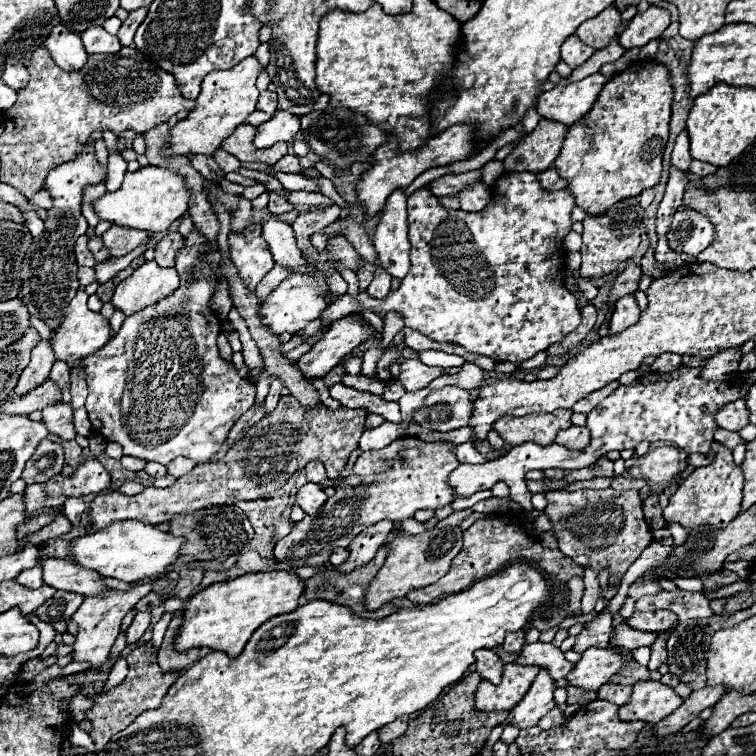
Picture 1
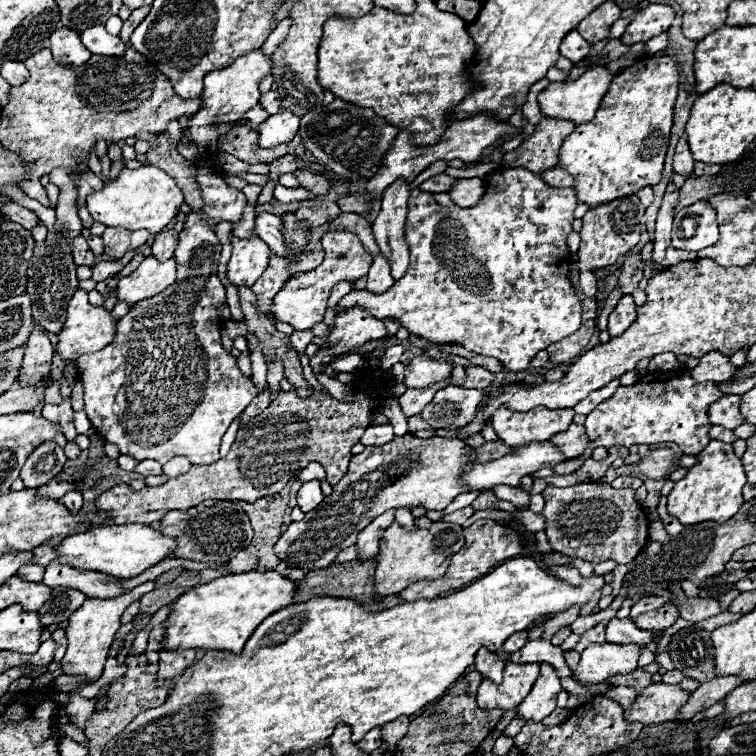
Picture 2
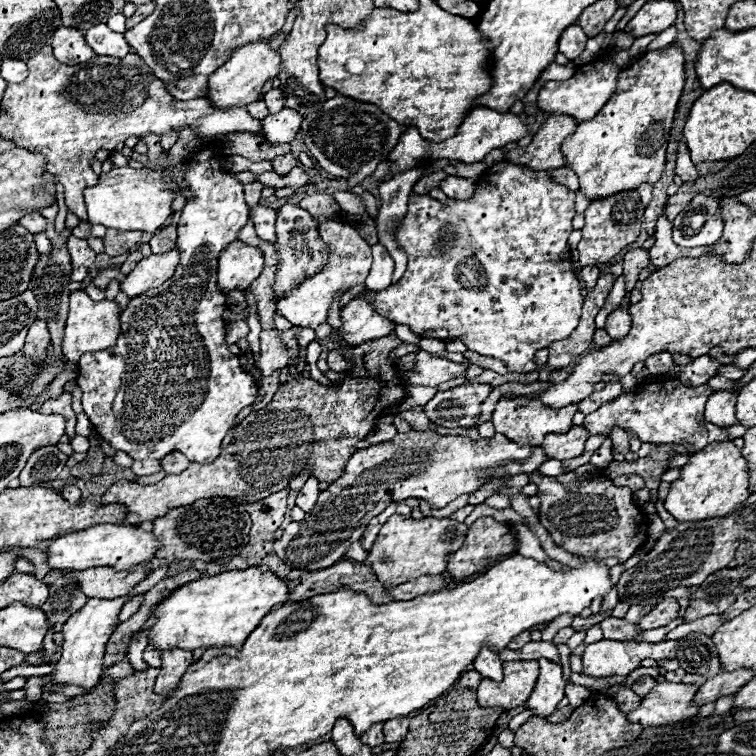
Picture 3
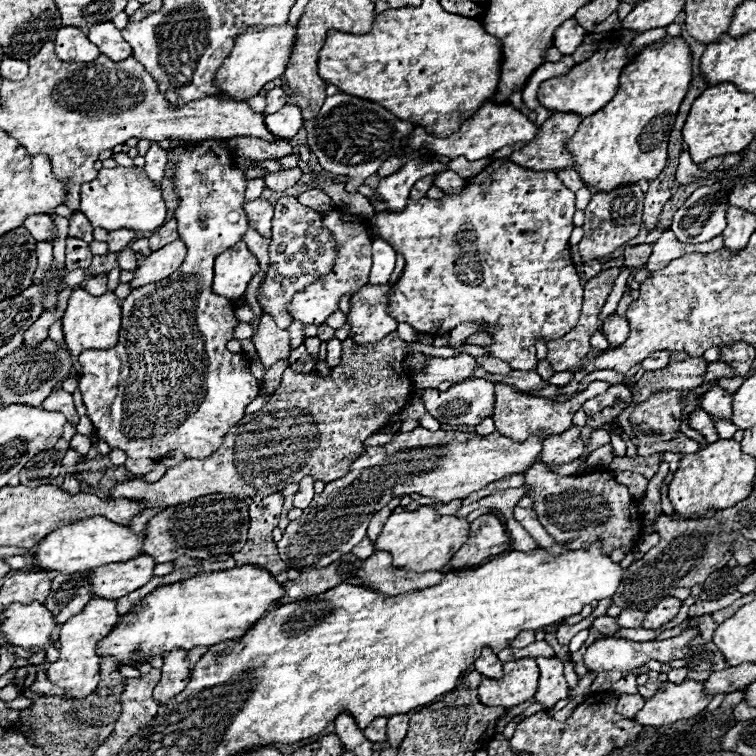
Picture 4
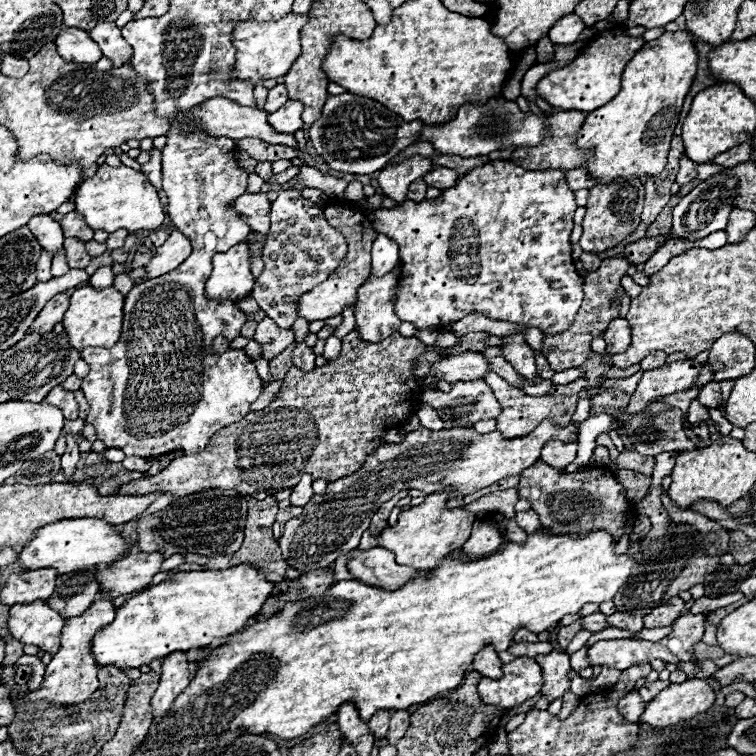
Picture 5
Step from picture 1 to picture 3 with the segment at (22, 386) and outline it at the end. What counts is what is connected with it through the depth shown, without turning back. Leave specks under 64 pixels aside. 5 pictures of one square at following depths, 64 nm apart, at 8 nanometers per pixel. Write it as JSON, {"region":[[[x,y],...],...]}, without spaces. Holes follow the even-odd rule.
{"region":[[[36,320],[26,336],[26,344],[22,348],[22,352],[26,354],[28,360],[40,364],[44,362],[46,356],[46,346],[50,344],[50,334],[48,334],[48,326],[44,320]]]}

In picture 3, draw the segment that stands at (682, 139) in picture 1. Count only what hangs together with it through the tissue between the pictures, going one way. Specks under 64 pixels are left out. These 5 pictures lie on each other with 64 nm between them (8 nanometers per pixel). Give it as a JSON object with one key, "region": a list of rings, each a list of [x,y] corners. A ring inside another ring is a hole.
{"region":[[[680,144],[678,148],[678,158],[676,158],[676,174],[684,180],[684,182],[694,182],[698,178],[698,172],[690,160],[690,152],[686,148],[686,144]]]}

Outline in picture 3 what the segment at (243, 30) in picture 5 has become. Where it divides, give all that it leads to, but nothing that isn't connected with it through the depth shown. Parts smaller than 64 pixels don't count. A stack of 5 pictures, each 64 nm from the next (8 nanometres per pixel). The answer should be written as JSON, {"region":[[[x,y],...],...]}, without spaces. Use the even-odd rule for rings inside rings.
{"region":[[[270,38],[260,42],[250,42],[236,48],[228,62],[224,62],[210,78],[208,78],[208,98],[216,108],[230,106],[248,106],[250,102],[260,98],[260,90],[266,80],[272,80],[280,72],[280,54],[278,50],[268,46]]]}

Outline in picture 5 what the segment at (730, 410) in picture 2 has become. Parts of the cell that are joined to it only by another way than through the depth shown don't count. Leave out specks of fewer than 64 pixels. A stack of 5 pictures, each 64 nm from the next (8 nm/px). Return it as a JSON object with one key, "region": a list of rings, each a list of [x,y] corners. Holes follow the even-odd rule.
{"region":[[[706,382],[698,394],[698,400],[706,406],[706,408],[718,408],[718,404],[722,402],[720,396],[720,384],[718,382]]]}

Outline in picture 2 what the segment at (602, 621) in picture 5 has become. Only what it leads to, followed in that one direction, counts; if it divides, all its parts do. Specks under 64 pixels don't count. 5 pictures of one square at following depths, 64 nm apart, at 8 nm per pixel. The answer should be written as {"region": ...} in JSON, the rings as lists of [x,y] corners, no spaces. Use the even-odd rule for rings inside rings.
{"region":[[[612,618],[606,624],[606,642],[612,644],[650,644],[652,642],[652,632],[638,630],[634,620],[630,618]]]}

